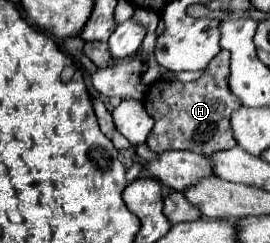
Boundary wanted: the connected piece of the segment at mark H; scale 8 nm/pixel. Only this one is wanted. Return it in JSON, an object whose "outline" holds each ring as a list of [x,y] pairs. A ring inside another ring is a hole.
{"outline":[[[225,49],[209,63],[203,77],[197,81],[155,81],[149,87],[143,105],[155,119],[155,127],[147,139],[147,145],[155,153],[163,153],[165,149],[185,149],[211,155],[237,145],[229,119],[231,113],[241,107],[241,103],[229,89],[229,53]]]}

